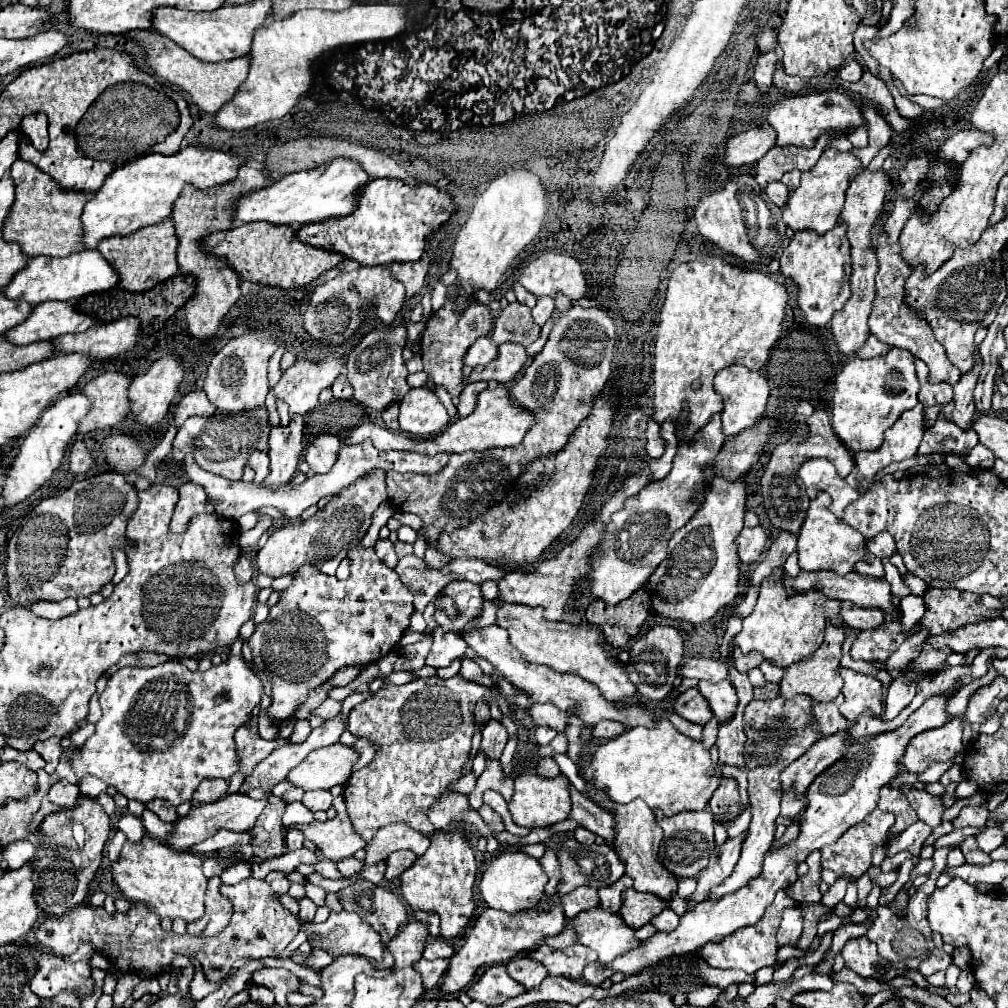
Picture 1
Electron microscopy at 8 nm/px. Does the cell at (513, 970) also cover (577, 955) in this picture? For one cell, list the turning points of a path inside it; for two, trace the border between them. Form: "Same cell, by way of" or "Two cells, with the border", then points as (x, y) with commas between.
Two cells, with the border (527, 955), (532, 960), (542, 964), (549, 975)

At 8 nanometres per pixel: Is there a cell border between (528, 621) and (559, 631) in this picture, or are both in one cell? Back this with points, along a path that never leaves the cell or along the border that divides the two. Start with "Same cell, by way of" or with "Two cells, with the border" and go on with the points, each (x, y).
Same cell, by way of (543, 630)

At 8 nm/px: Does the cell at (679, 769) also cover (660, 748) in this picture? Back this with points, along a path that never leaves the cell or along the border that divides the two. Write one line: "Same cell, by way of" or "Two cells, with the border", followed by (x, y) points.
Same cell, by way of (670, 757)

